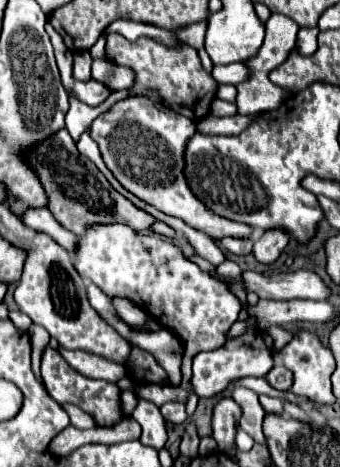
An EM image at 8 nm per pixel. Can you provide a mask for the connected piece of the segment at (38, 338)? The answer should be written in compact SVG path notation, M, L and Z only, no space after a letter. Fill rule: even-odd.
M33 324L33 326L29 328L29 334L31 334L31 344L33 344L33 354L31 354L33 372L35 372L37 379L42 382L40 376L41 356L43 356L43 350L47 348L51 336L49 336L49 332L45 332L45 328L41 328L41 326L37 326L37 324Z

